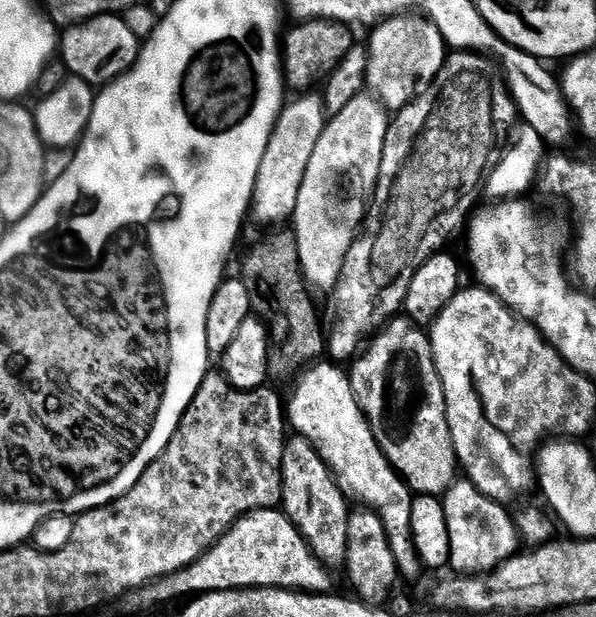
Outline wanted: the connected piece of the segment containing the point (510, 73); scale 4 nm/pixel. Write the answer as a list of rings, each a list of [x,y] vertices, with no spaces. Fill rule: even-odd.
[[[503,38],[495,41],[495,59],[501,63],[503,81],[507,92],[513,99],[520,120],[526,125],[535,127],[535,135],[539,135],[546,146],[561,145],[575,133],[575,118],[569,104],[565,102],[565,94],[561,91],[560,80],[552,77],[544,69],[542,62],[514,45],[509,45]],[[505,68],[505,73],[504,69]]]

